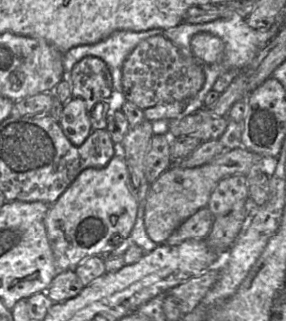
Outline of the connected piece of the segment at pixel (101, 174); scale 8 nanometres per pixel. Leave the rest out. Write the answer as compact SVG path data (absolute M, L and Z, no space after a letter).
M118 148L106 166L84 169L50 205L44 223L58 272L74 271L85 258L106 253L129 237L139 203L132 193L128 167L119 151Z

